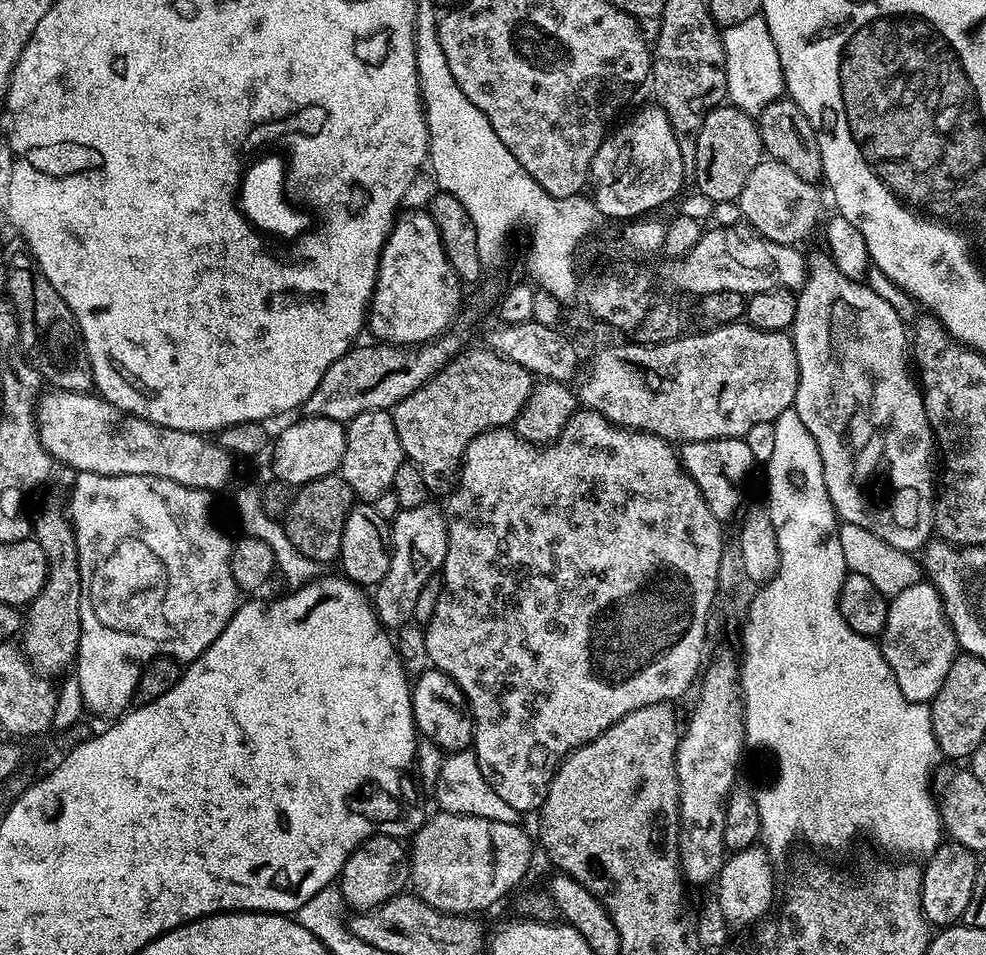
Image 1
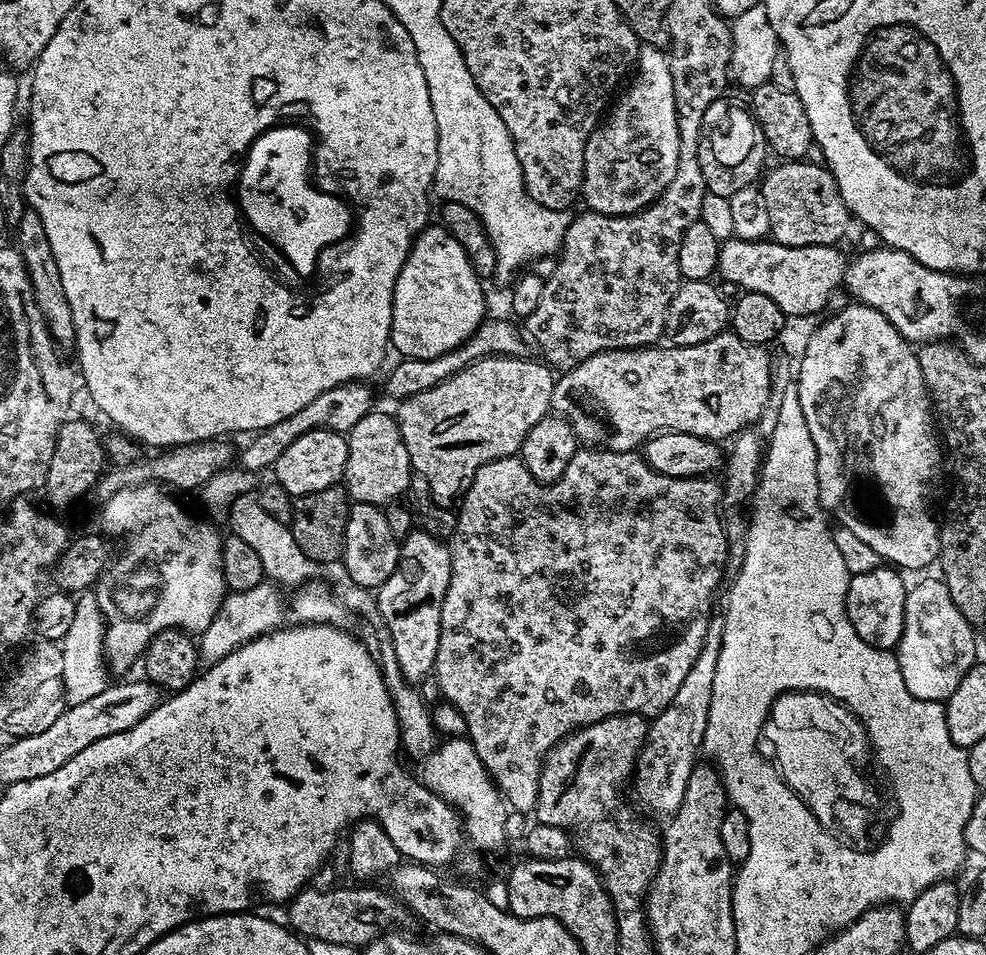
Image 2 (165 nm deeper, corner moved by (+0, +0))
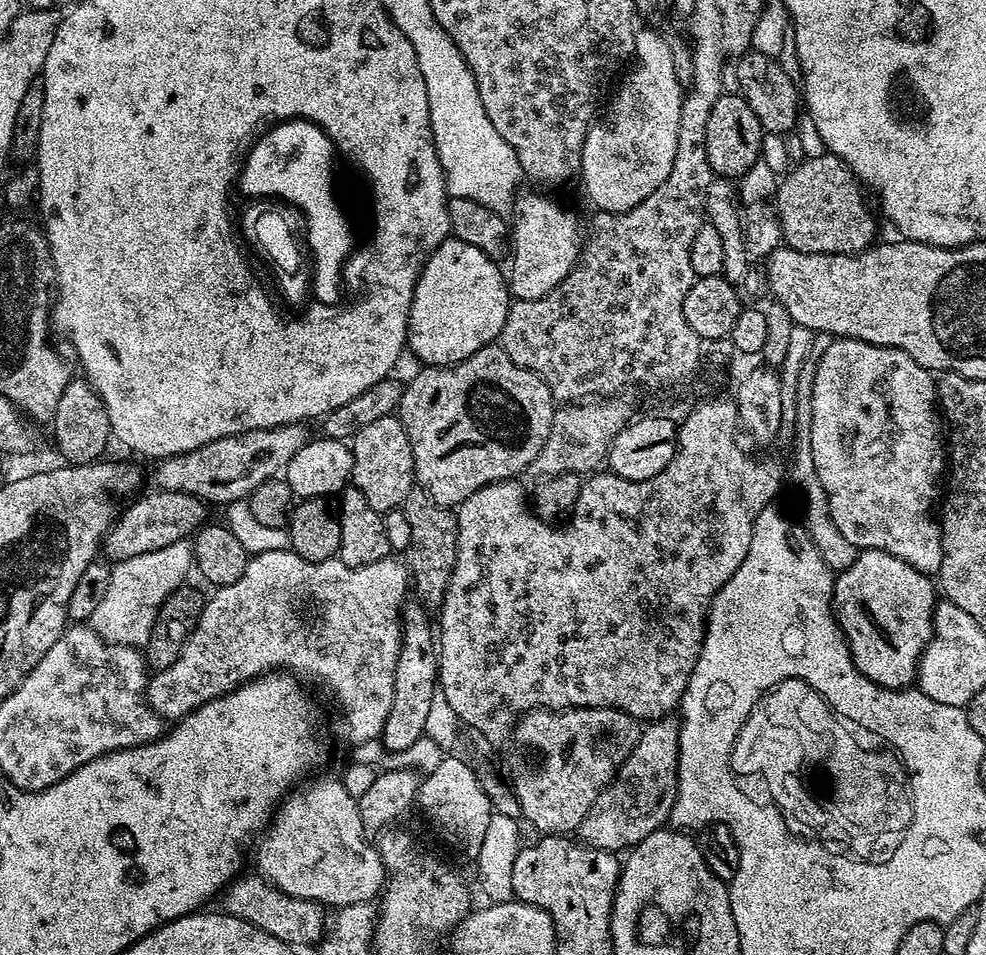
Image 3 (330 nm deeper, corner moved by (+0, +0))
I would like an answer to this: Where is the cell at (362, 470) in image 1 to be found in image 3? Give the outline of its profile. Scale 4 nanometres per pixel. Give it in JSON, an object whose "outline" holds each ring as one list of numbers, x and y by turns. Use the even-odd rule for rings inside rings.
{"outline":[[395,415,378,418,378,422,370,422,350,441,352,449,352,479,355,491,366,498,368,507,378,513,389,512,392,508,401,507,407,492,414,485,414,469,410,438,400,425]]}

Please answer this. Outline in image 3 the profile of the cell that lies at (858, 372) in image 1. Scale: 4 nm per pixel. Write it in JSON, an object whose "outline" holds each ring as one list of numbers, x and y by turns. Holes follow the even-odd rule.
{"outline":[[836,338,831,343,832,345,821,354,820,361,816,364,816,373,812,376,812,429,810,429,815,475,820,479,820,492,828,501,830,518,834,526,842,530,846,542,853,544,857,550,873,548,879,552,888,552,902,562,914,566,919,572,939,573,942,566,942,538,940,537,940,521,934,518,934,513,938,508,936,487,939,484,941,487,942,477,946,472,946,452,942,447,942,424,938,419,938,397,933,373,927,368,918,366,918,362,910,358,910,354,897,348,884,348,881,344,847,338]]}

